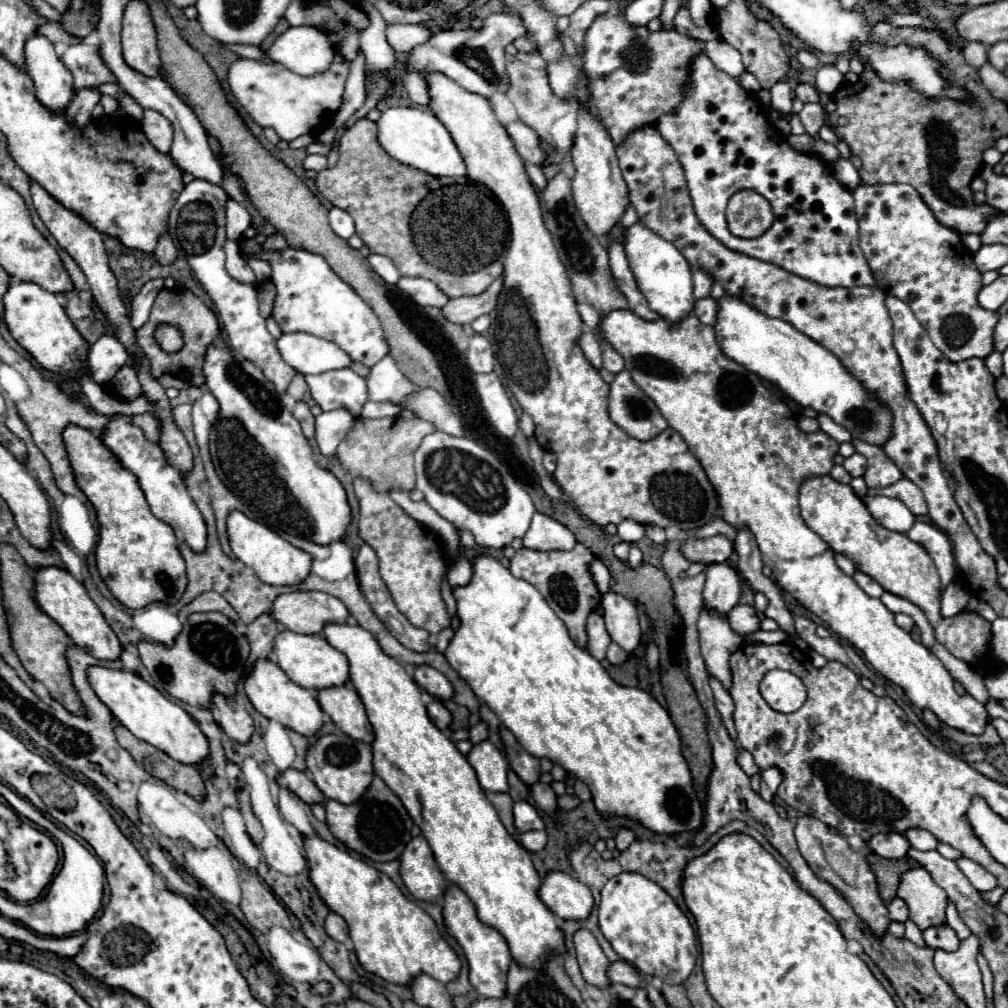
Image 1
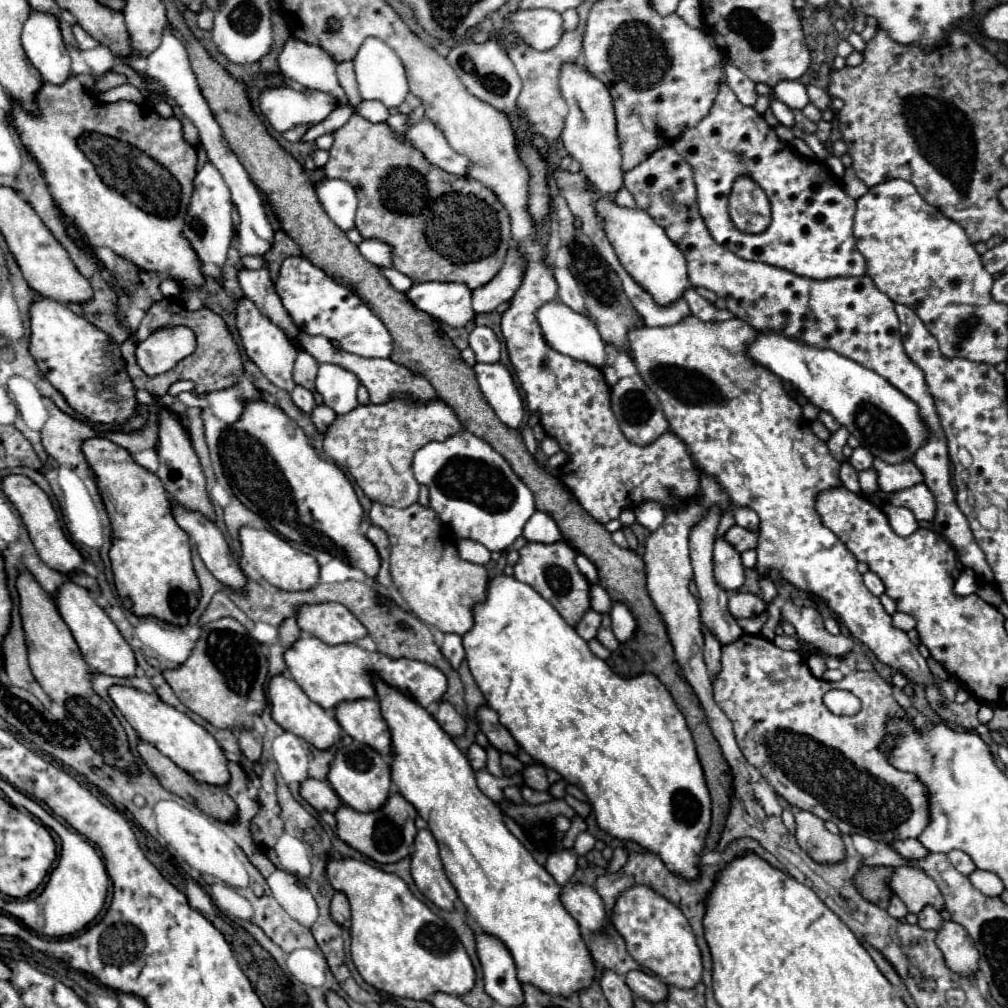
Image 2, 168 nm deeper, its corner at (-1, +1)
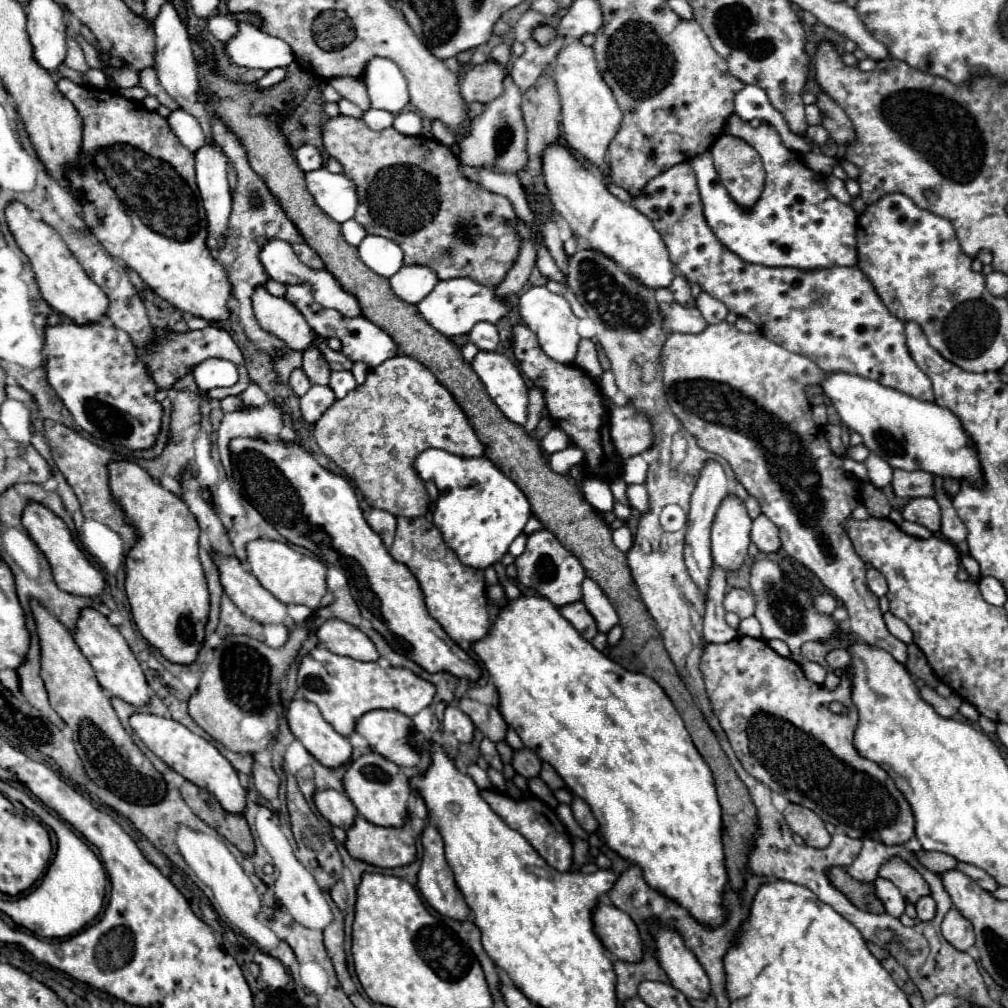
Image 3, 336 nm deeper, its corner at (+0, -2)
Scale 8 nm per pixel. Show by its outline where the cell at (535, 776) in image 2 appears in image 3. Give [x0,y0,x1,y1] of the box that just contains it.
[511,748,543,780]

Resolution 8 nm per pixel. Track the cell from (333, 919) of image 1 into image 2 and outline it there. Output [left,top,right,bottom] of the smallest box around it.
[332,891,350,925]

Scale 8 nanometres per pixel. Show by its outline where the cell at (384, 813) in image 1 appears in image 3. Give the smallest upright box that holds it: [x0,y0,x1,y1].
[345,816,417,868]

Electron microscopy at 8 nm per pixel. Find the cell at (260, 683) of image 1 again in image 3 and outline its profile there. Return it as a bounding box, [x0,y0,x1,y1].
[287,698,351,768]

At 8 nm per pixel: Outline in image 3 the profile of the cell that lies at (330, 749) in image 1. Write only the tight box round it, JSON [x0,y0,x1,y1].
[343,752,411,826]

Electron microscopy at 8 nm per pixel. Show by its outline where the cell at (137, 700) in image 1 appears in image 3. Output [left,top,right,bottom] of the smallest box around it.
[129,712,245,814]

